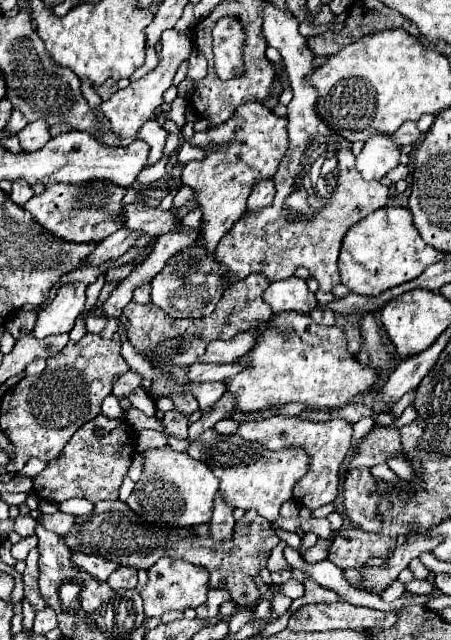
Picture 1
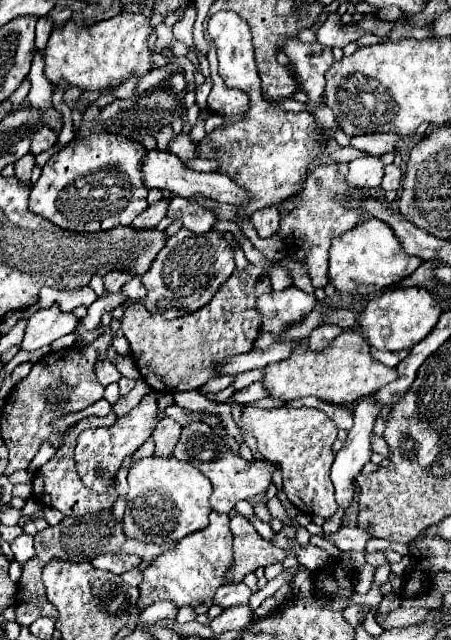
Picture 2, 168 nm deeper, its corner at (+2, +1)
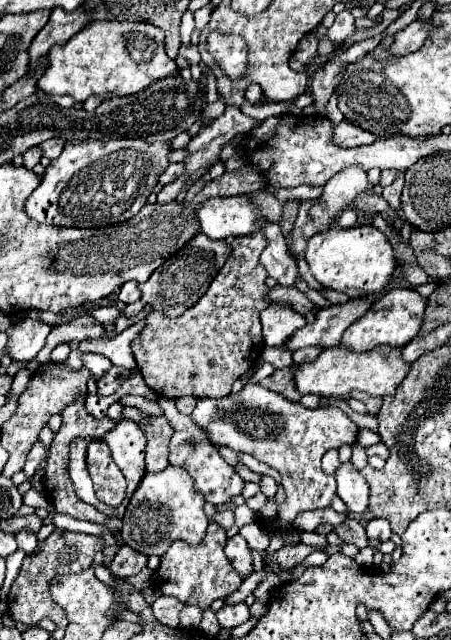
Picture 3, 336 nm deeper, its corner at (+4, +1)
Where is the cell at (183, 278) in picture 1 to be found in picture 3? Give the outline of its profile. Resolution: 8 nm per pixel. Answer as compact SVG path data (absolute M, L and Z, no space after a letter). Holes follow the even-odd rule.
M202 233L196 235L190 241L190 245L180 249L174 257L166 259L152 273L152 277L146 283L140 285L142 301L148 303L154 311L164 313L166 317L180 317L186 309L190 309L194 303L198 303L198 299L206 293L212 279L216 277L216 273L226 263L228 255L230 255L230 247L226 245L224 239L214 241L214 239L210 239L210 237L202 235Z

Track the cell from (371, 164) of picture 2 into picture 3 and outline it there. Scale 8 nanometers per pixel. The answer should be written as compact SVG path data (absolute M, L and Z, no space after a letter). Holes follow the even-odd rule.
M356 165L352 169L336 173L326 185L322 193L322 201L308 211L308 221L302 225L302 237L310 239L312 235L326 231L336 217L354 201L358 193L372 189L366 173Z

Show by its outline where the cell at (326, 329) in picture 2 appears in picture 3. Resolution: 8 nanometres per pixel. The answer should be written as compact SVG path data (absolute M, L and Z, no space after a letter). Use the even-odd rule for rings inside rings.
M306 347L306 349L298 349L294 351L292 359L296 365L302 365L302 363L312 363L316 357L320 355L320 351L316 347Z

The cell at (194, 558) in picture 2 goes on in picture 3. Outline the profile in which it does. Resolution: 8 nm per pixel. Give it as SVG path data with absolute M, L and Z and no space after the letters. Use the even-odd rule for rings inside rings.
M210 523L206 537L202 539L200 545L186 545L184 541L176 541L170 545L170 549L162 555L162 563L158 567L156 583L164 595L174 595L182 603L196 605L200 609L208 609L212 601L224 599L230 593L234 593L242 579L236 573L236 569L230 565L230 561L224 555L224 545L228 537L224 535L224 529Z

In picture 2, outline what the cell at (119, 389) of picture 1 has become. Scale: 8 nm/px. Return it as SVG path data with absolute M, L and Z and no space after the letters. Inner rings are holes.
M100 361L100 365L98 365L98 369L96 369L96 377L98 377L98 381L100 381L100 385L110 385L110 383L116 383L122 375L118 373L118 369L114 367L114 363L112 361Z

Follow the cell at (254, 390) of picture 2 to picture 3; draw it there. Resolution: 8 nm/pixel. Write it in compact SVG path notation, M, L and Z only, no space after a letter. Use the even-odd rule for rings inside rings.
M294 365L286 367L286 369L280 369L280 371L274 371L268 379L260 381L260 385L266 387L266 389L270 389L270 391L276 391L276 393L284 395L290 401L300 401L302 393L294 385L294 373L296 373Z

